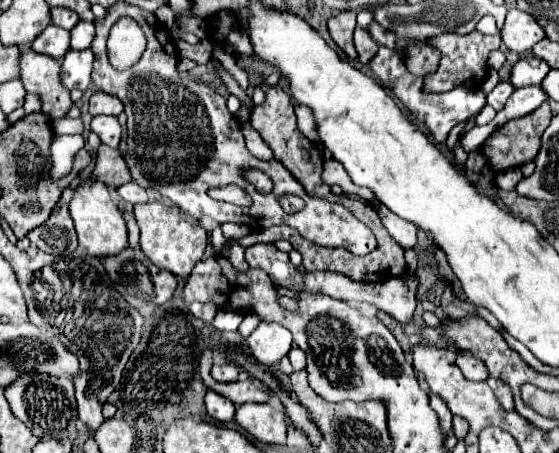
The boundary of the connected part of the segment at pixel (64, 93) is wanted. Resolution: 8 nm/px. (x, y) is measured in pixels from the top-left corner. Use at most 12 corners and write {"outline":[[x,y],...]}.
{"outline":[[22,49],[20,81],[60,119],[72,107],[60,61]]}

